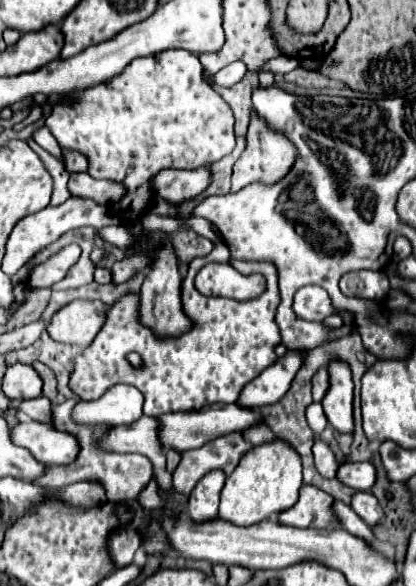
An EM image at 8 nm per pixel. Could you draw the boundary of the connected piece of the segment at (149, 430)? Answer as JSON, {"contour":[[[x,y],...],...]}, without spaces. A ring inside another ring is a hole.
{"contour":[[[141,416],[129,426],[115,426],[101,442],[105,450],[135,452],[151,460],[155,478],[163,490],[171,488],[171,474],[165,470],[165,448],[161,448],[161,424],[153,416]]]}

